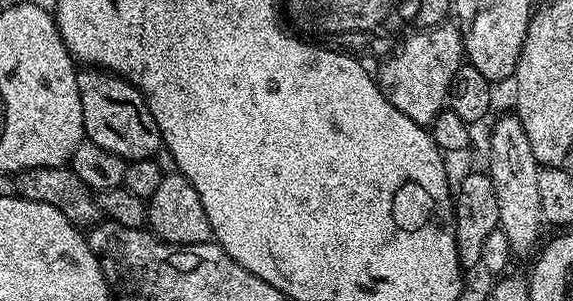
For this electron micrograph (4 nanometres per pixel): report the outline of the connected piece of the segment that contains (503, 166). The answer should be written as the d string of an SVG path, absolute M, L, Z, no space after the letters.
M517 114L500 117L490 132L488 174L492 178L496 202L500 206L498 223L504 234L508 234L510 250L515 257L526 256L539 247L538 235L541 234L542 228L544 229L540 210L539 171L540 165L536 162L536 154L532 154L532 142L528 142L528 133L524 131L520 118Z

